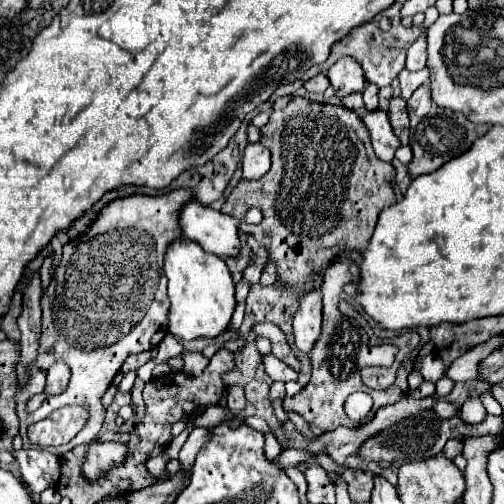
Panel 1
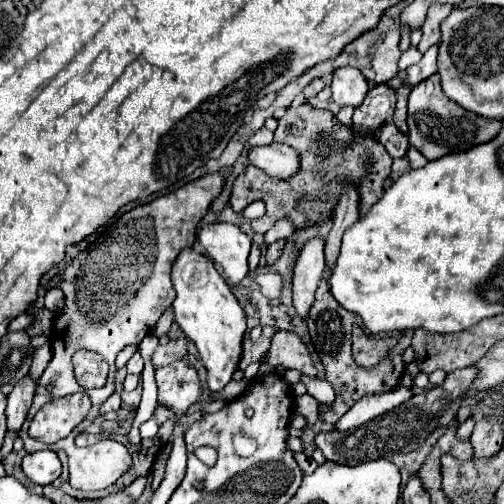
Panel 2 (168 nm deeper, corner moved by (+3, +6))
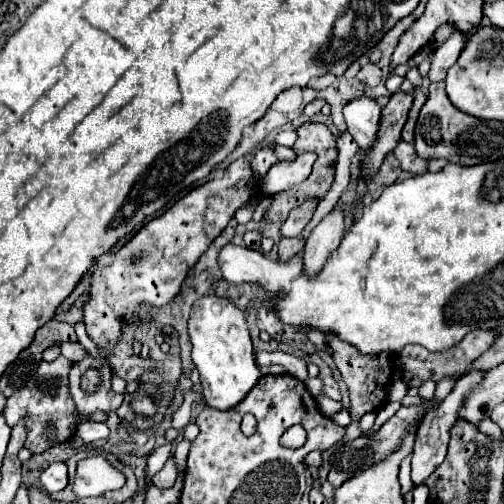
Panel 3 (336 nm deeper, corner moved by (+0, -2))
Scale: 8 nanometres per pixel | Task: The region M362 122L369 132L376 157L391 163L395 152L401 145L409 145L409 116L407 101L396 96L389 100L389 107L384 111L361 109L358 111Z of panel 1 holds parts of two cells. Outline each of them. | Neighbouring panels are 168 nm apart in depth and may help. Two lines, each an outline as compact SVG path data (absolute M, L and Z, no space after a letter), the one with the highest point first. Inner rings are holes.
M396 96L389 100L387 114L394 134L400 139L401 145L409 145L409 116L407 101Z
M378 107L376 110L361 109L358 113L369 132L376 157L383 162L391 163L401 142L393 132L387 111Z

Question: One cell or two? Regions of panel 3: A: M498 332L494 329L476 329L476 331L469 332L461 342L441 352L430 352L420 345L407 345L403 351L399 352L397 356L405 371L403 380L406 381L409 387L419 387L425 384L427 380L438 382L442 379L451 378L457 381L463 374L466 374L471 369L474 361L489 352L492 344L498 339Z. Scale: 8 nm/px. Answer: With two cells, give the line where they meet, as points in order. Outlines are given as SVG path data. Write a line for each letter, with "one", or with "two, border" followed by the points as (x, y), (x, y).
A: one

